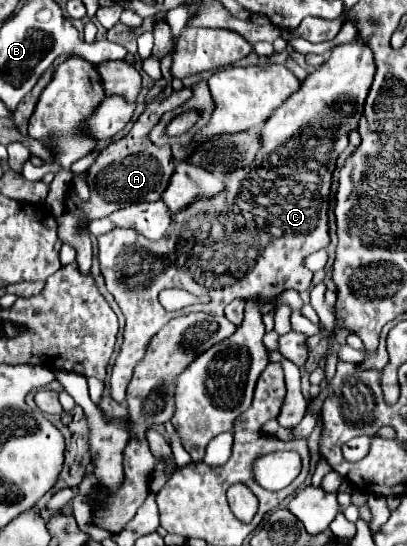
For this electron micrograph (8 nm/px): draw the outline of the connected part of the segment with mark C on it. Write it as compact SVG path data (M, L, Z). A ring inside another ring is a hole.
M361 39L337 45L331 57L315 73L307 75L301 87L265 121L259 131L261 149L255 161L243 169L235 169L233 185L231 177L225 179L225 191L221 195L197 199L185 211L173 213L173 223L165 239L157 243L145 239L139 231L119 227L97 239L97 257L107 291L115 297L125 317L121 353L109 377L113 401L125 401L125 385L131 379L133 367L143 357L149 339L169 319L187 311L223 315L225 305L233 299L265 301L277 299L287 289L295 289L297 293L309 289L313 271L303 261L331 243L327 211L331 205L333 173L339 155L349 145L347 135L359 127L373 73L371 49ZM213 209L235 211L221 219L221 215L213 215ZM203 265L223 265L223 287L211 289L203 285L205 279L199 275L207 271L201 269ZM169 287L185 289L195 297L209 295L211 303L195 303L181 313L169 313L157 301L159 291Z

